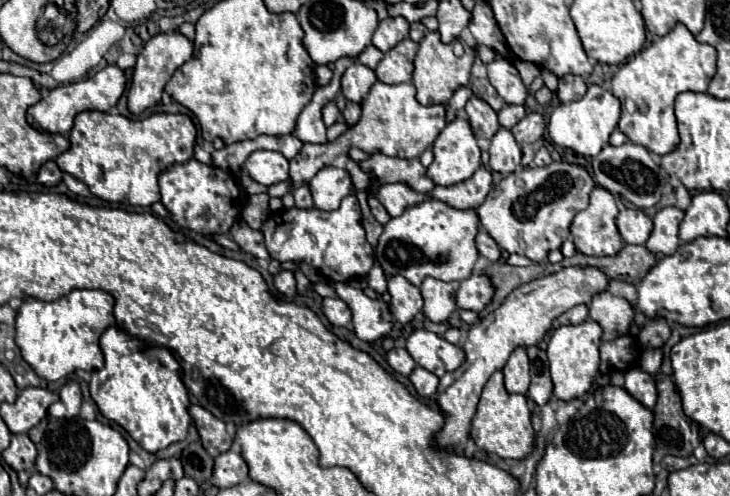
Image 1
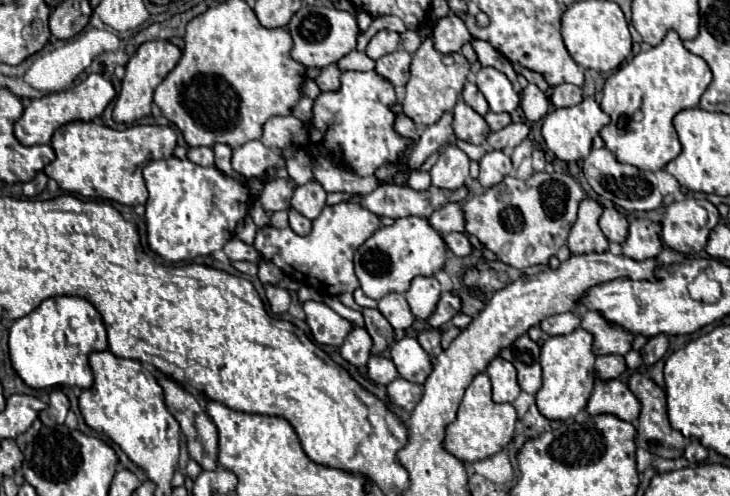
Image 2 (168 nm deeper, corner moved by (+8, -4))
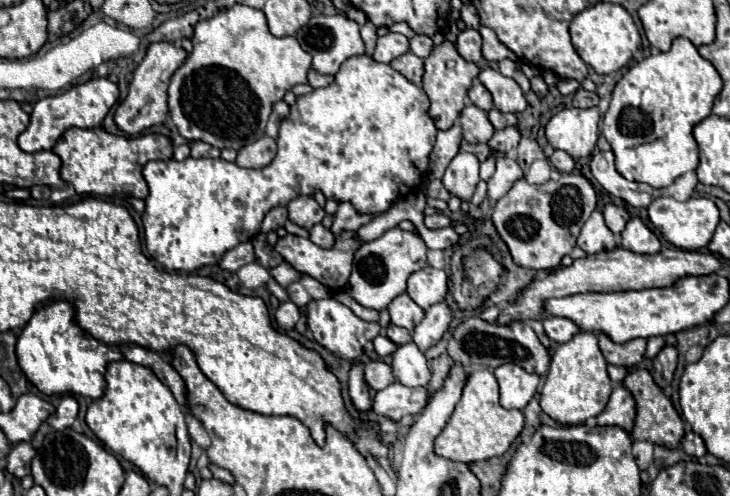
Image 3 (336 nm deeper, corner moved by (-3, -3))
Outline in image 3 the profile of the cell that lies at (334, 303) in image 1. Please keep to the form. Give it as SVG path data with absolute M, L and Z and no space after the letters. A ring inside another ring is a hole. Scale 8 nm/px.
M328 297L328 299L318 299L318 301L312 301L308 303L308 327L312 331L312 337L324 345L328 351L336 353L338 357L344 357L344 359L358 359L362 353L364 353L364 345L366 341L374 339L378 333L380 333L380 325L378 323L368 323L368 321L362 321L360 317L356 317L352 313L352 309L348 309L346 305L338 303L336 299Z

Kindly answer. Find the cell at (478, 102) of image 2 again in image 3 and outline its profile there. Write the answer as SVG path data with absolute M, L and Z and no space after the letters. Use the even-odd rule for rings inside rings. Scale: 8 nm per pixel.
M476 79L474 85L470 87L468 97L470 97L470 101L472 101L476 107L480 107L480 109L484 109L484 111L490 111L490 109L494 107L494 101L492 101L490 91L488 91L478 79Z

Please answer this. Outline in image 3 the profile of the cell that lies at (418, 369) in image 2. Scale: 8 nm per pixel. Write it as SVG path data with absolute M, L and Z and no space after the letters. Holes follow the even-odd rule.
M406 343L400 345L394 353L392 359L392 371L396 379L408 387L418 387L418 385L428 385L432 371L428 367L428 359L424 353L416 347L416 343Z

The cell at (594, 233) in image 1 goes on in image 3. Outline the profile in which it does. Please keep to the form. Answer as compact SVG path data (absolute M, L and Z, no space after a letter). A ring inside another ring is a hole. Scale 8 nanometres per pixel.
M594 211L590 219L584 223L580 237L578 237L578 247L584 249L588 255L600 253L600 251L610 251L616 247L616 237L614 233L606 227L602 211Z

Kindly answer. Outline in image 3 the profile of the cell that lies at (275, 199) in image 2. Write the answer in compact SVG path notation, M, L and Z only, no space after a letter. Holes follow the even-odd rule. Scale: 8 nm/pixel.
M278 205L278 207L274 207L274 209L266 215L266 219L264 219L264 223L262 223L262 231L264 231L264 233L276 231L280 225L286 223L286 219L288 219L288 209L282 207L282 205Z

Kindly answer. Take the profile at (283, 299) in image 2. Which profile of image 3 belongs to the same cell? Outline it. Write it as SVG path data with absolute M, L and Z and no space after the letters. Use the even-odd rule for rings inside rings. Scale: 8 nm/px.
M284 301L284 303L280 303L280 307L276 309L276 321L278 321L278 325L280 325L282 329L294 329L298 317L300 317L298 307L296 307L296 303L292 303L292 301Z

